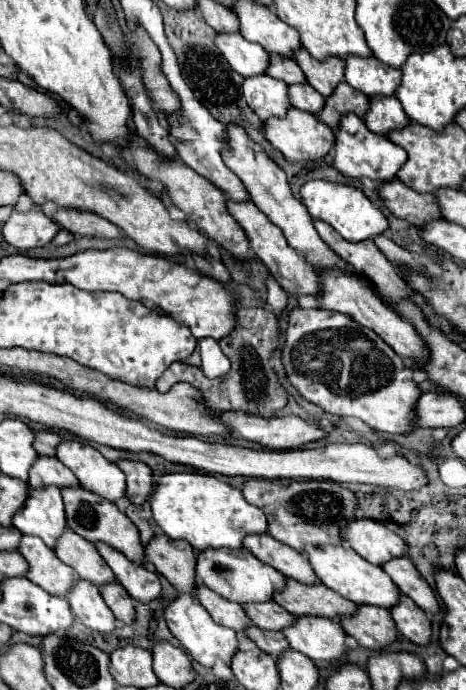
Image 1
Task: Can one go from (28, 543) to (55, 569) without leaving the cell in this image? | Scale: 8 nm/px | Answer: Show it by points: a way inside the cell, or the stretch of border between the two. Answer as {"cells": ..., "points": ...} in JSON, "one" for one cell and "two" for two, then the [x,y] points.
{"cells":"one","points":[[38,544]]}

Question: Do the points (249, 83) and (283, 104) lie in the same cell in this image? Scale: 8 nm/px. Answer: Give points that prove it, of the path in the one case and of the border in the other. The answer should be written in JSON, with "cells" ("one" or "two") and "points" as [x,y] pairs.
{"cells":"one","points":[[281,99]]}

